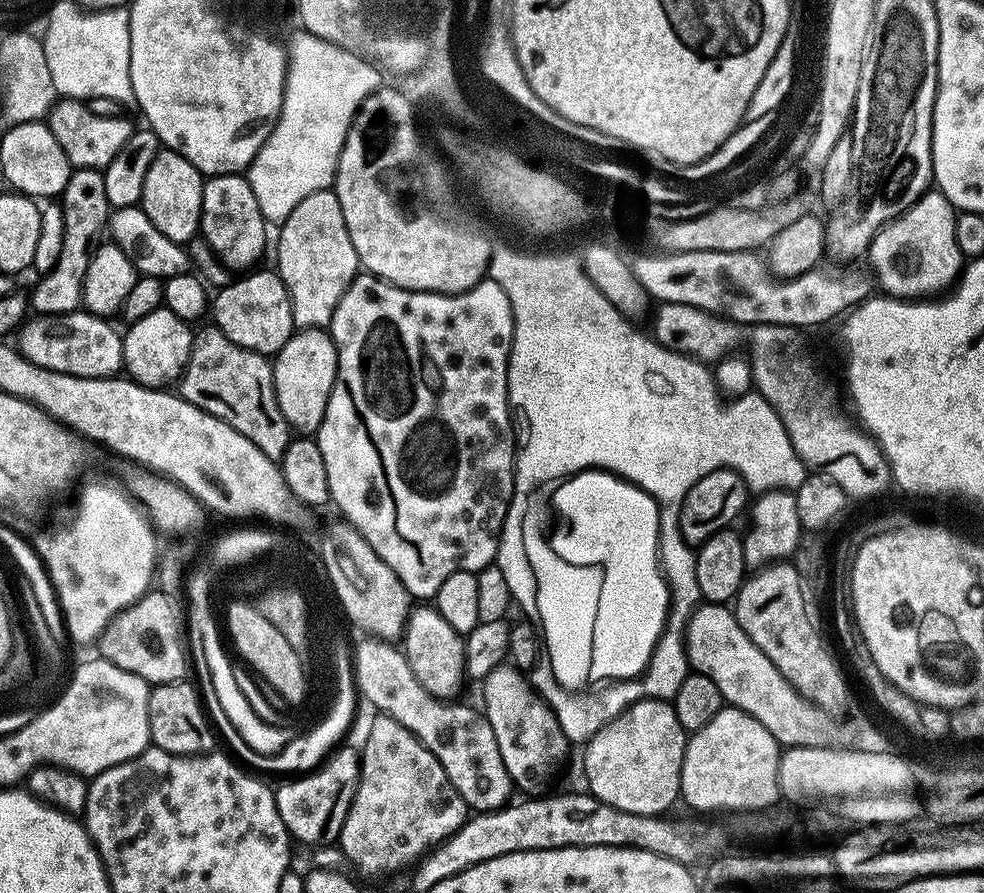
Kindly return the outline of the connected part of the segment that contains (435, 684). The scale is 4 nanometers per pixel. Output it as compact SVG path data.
M413 607L408 613L408 623L402 633L402 651L408 660L408 665L428 692L441 698L452 698L460 688L460 683L466 680L464 666L464 640L461 633L455 632L442 618L435 607Z

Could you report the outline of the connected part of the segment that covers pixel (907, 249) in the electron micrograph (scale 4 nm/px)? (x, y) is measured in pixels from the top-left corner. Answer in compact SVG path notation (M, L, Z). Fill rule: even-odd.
M929 190L877 232L866 254L872 258L879 287L881 284L887 295L928 298L943 293L961 275L962 257L958 238L954 238L956 214L956 208L941 191Z

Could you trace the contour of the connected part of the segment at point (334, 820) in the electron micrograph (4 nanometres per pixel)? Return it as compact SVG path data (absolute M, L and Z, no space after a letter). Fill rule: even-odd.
M337 747L315 770L297 775L289 779L292 780L289 784L275 789L278 814L293 841L309 840L315 846L332 846L339 841L346 814L358 790L361 758L357 749L355 752L352 748L342 747Z

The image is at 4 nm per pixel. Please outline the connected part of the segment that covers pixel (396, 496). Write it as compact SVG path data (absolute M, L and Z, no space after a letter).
M360 274L348 287L332 315L330 335L336 344L336 381L324 420L314 433L316 445L322 450L322 460L326 462L326 476L330 482L328 494L331 503L336 503L344 511L343 519L355 524L368 545L394 570L396 577L406 586L409 597L435 597L436 591L442 582L446 582L446 578L450 578L450 574L480 573L497 559L500 534L504 530L504 520L516 488L518 436L512 433L514 420L508 403L508 359L512 353L513 330L510 298L506 298L506 290L502 290L502 286L491 278L481 280L465 292L445 296L443 292L411 292L397 288L378 276Z

